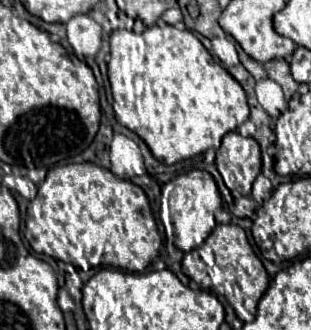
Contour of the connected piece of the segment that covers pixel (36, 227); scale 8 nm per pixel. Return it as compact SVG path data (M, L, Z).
M95 163L53 167L47 173L43 185L39 187L37 197L29 203L23 235L35 253L73 263L81 275L91 275L101 267L115 267L131 273L141 273L153 261L153 257L157 257L161 247L161 237L145 191L131 181L117 179L109 169L99 167Z

